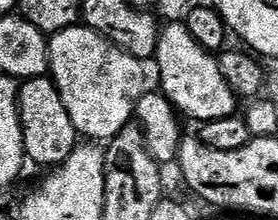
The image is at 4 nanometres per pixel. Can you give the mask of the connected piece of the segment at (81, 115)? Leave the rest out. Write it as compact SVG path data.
M77 24L48 38L48 69L74 120L77 135L88 140L111 140L133 121L144 86L145 63L118 48L89 26Z

